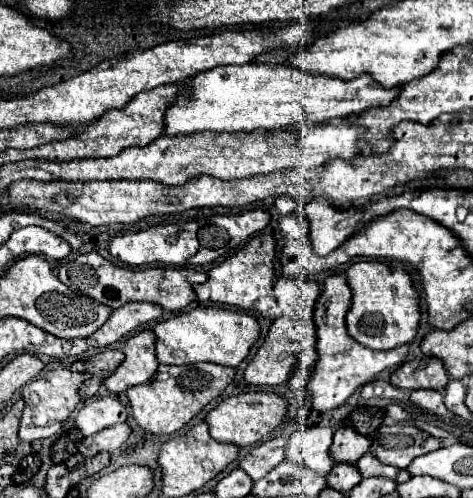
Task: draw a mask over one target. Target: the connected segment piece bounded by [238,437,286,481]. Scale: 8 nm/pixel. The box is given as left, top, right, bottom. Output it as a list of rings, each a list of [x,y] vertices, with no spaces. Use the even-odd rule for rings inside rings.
[[[284,437],[262,441],[240,461],[238,467],[242,471],[246,471],[252,481],[258,481],[268,471],[272,471],[274,465],[284,461],[284,451],[286,451],[286,439]]]

